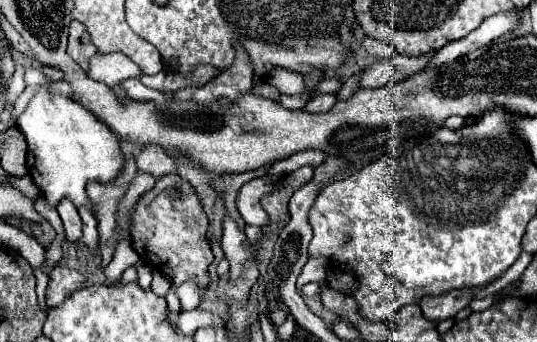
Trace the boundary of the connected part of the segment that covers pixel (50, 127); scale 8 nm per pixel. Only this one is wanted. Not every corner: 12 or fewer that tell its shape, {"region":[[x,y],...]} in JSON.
{"region":[[38,88],[16,126],[26,166],[48,204],[92,210],[86,182],[110,182],[118,136],[90,110]]}

